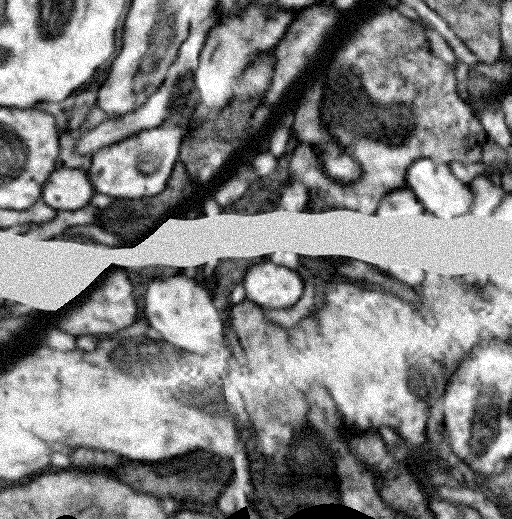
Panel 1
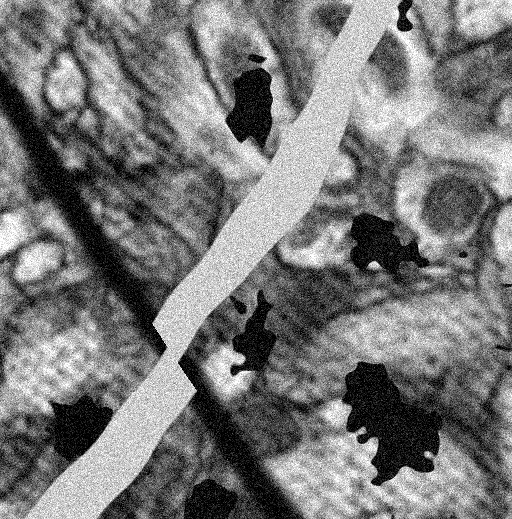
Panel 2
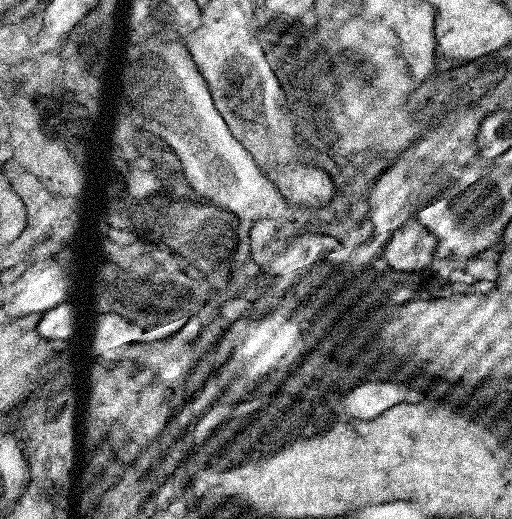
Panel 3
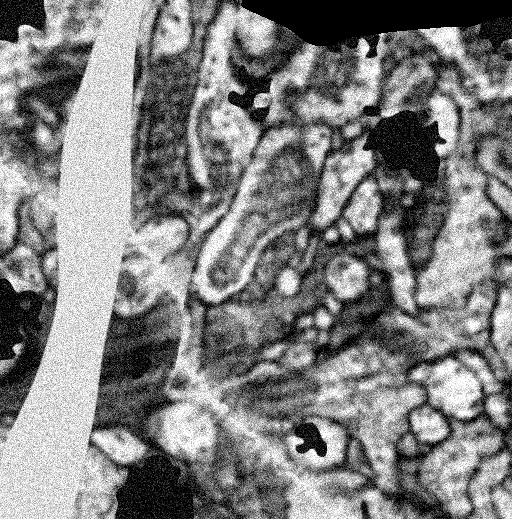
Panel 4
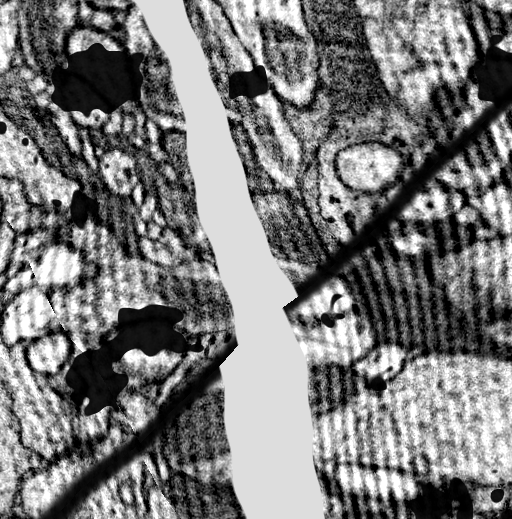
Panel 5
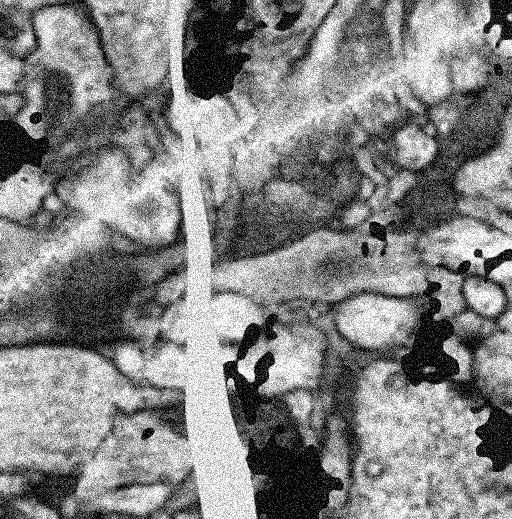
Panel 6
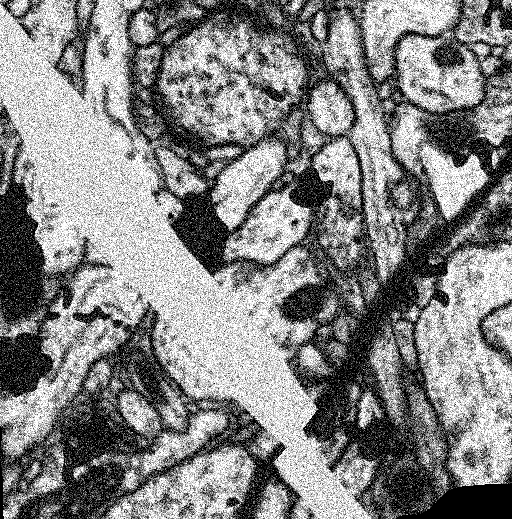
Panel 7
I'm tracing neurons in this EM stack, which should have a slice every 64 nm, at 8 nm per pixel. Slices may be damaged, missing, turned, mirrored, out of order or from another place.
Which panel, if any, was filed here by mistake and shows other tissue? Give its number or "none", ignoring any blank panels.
7

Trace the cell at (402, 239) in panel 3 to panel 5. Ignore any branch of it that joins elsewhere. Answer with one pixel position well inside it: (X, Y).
(423, 201)

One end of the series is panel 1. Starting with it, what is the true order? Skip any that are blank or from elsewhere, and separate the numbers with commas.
1, 2, 3, 4, 5, 6

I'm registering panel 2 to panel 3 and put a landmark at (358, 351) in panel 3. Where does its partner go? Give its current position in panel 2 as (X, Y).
(319, 363)

